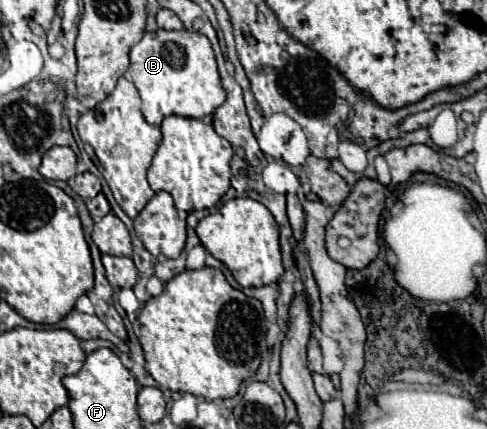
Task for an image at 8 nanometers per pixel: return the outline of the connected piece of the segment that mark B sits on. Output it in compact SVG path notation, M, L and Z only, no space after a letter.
M159 29L155 33L145 33L143 39L131 47L129 57L129 77L141 95L143 117L155 127L159 127L169 115L207 119L225 101L225 89L221 87L211 43L201 33L191 33L185 29Z

